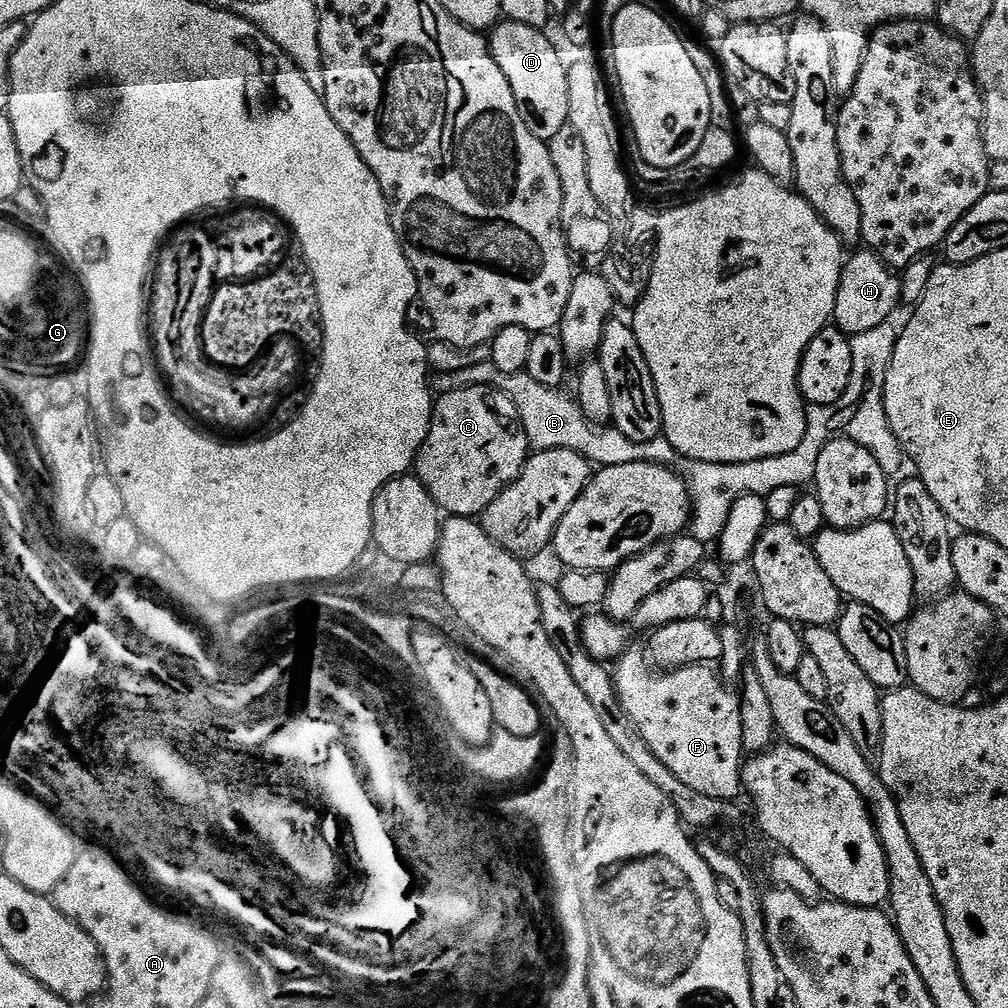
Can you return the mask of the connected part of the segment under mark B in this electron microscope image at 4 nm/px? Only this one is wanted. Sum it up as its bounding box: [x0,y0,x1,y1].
[430,362,677,468]

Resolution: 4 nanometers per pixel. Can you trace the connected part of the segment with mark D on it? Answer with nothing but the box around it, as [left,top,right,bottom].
[490,20,570,134]

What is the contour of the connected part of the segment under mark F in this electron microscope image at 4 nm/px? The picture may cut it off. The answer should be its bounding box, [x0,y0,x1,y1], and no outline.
[612,647,746,801]

